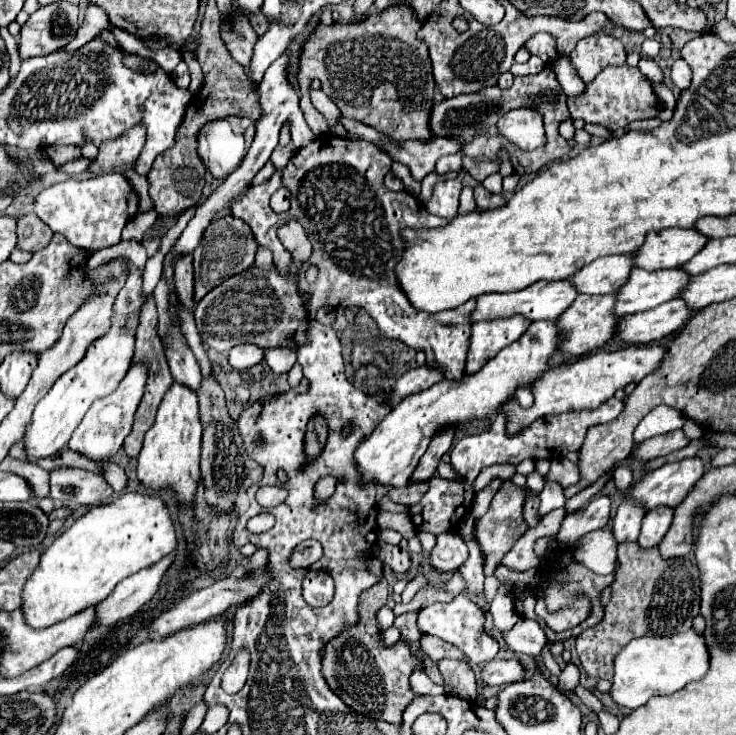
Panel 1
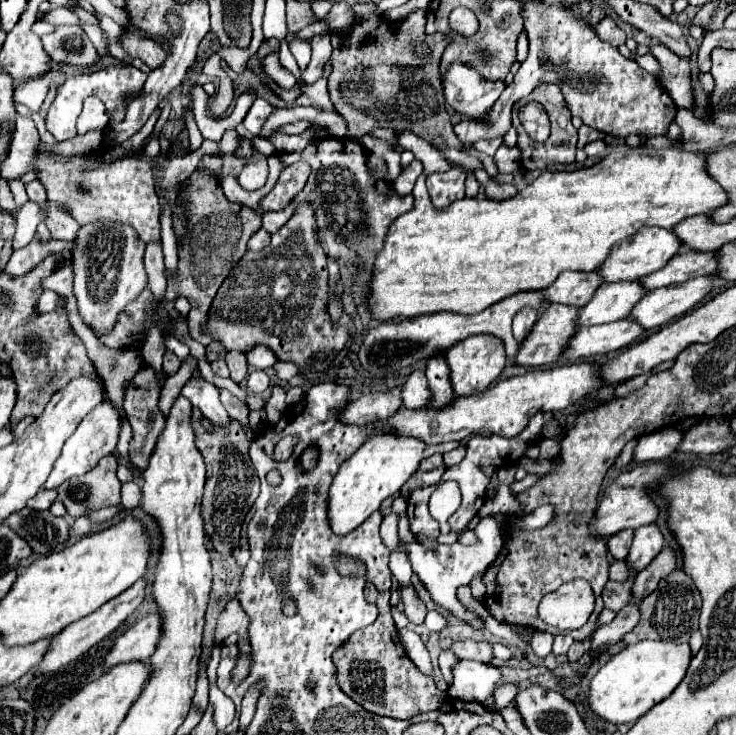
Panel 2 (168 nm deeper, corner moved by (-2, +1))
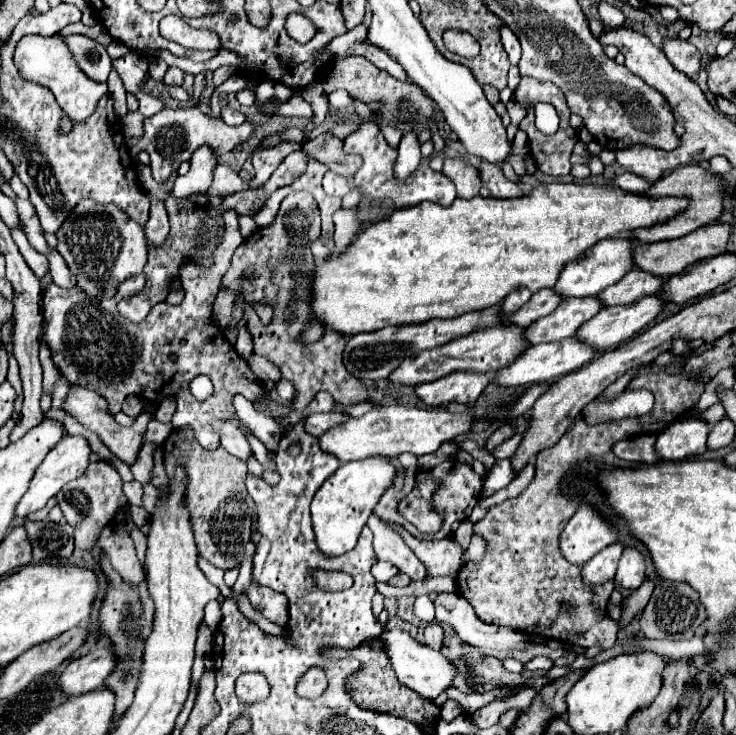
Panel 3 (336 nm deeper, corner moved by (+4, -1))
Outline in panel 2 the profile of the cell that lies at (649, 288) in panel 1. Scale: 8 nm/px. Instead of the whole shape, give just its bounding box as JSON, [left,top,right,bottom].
[578,281,646,325]

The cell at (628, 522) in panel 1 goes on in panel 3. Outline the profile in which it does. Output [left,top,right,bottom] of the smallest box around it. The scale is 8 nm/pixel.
[582,543,622,585]

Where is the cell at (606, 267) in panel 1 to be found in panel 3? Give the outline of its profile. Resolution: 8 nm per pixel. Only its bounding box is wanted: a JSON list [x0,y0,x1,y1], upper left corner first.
[500,289,562,327]

